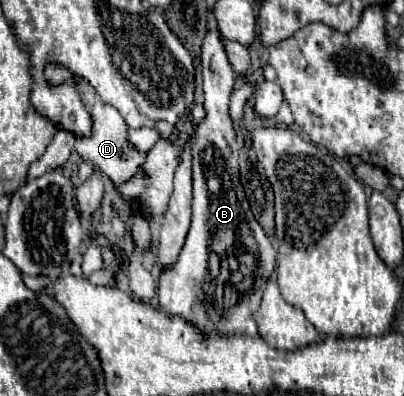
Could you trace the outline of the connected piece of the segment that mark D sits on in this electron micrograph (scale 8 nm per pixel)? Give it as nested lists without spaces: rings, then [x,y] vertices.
[[[94,92],[92,100],[88,100],[88,96],[84,96],[84,104],[86,104],[86,110],[90,112],[92,116],[92,134],[90,136],[80,136],[76,138],[76,152],[86,160],[90,162],[96,170],[100,170],[102,174],[106,174],[114,186],[122,186],[124,182],[132,180],[142,164],[146,162],[146,152],[134,148],[130,142],[128,142],[128,124],[126,120],[122,118],[122,114],[110,106],[110,104],[104,104],[100,100],[100,96]]]

